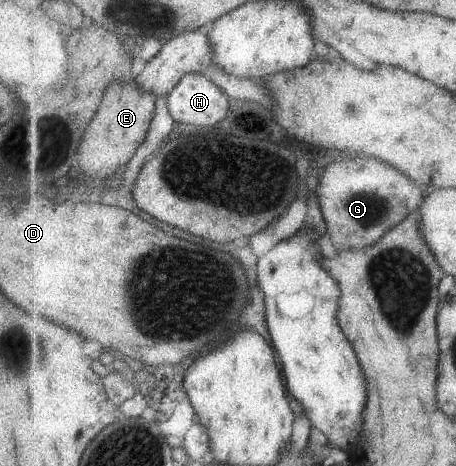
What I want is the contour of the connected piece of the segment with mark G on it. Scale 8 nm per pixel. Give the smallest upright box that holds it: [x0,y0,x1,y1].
[314,155,424,251]

